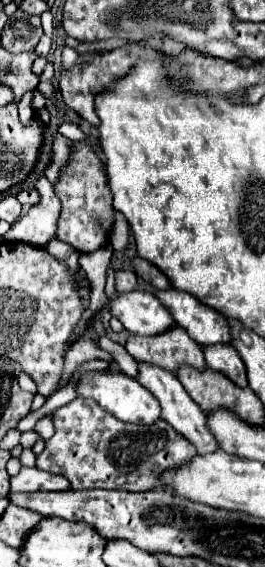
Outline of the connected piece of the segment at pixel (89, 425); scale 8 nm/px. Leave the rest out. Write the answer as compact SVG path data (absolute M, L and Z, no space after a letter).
M74 398L70 404L58 408L52 416L56 434L46 440L44 452L36 458L36 466L40 470L52 472L52 474L62 474L68 482L70 488L74 490L88 490L88 488L118 488L118 490L128 490L128 492L144 492L154 486L158 486L158 474L166 468L182 466L184 462L192 460L196 456L194 446L182 438L170 424L162 422L162 418L150 426L138 426L138 424L126 424L114 418L112 414L104 412L96 402L92 400L82 400Z

